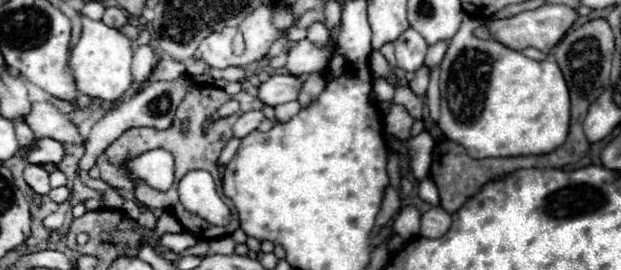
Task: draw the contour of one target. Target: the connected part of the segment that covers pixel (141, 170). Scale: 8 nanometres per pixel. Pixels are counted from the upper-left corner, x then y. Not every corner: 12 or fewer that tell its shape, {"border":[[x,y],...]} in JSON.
{"border":[[145,152],[127,164],[127,174],[151,188],[169,190],[173,156]]}

